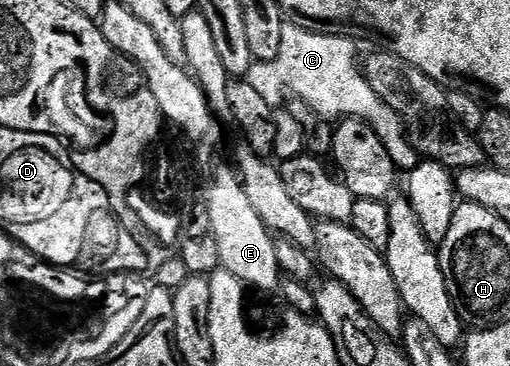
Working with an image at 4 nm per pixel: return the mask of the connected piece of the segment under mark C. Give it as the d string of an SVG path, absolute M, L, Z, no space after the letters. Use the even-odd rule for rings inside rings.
M285 23L281 50L276 58L279 61L279 76L246 76L249 86L253 86L253 90L257 90L257 94L261 94L261 98L265 98L265 102L269 102L273 109L278 109L291 97L304 100L306 104L313 106L317 115L328 122L348 118L363 120L379 135L381 142L385 142L385 150L389 150L396 169L416 168L421 157L407 135L403 119L393 110L389 110L389 106L385 106L385 102L377 98L373 86L369 86L361 67L361 56L359 60L358 54L355 53L354 42L347 36L334 36L331 33L334 31L331 30L310 32L309 29L302 28L307 26L299 24Z

